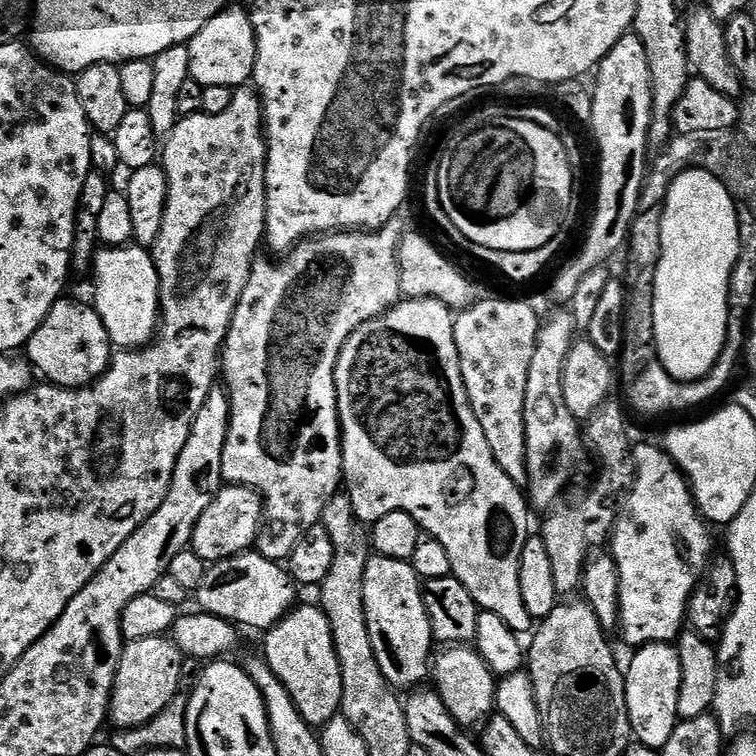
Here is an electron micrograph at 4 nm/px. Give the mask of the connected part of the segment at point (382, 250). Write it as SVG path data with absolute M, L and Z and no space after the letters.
M389 222L383 228L375 230L337 230L327 234L317 234L296 245L283 257L281 264L272 260L257 258L252 262L250 278L246 282L246 290L242 290L242 298L234 310L234 318L230 322L230 330L224 339L222 349L222 380L226 385L228 401L232 404L230 426L226 446L222 450L222 478L224 484L241 484L259 492L264 501L264 522L260 525L260 533L254 548L267 558L277 562L287 561L288 556L298 546L302 534L324 519L326 506L341 491L344 478L344 455L340 445L340 415L338 414L338 398L336 397L336 363L340 357L342 346L366 322L378 318L383 312L389 312L402 299L402 278L400 277L400 238L402 228L396 222Z

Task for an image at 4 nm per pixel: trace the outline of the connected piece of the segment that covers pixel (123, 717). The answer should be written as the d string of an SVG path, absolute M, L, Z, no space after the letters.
M168 636L127 641L120 655L112 697L108 703L110 724L113 724L111 727L116 730L137 728L166 710L170 698L181 695L180 679L184 676L184 663L184 653L176 641Z

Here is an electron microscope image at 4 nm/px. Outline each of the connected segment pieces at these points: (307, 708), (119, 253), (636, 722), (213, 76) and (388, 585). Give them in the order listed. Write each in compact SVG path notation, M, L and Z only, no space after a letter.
M319 606L300 607L293 607L274 627L267 629L262 656L282 686L286 686L290 698L294 698L294 706L298 706L298 714L302 714L304 721L323 726L341 715L342 670L326 614Z
M104 246L97 251L96 272L97 314L104 319L106 332L120 350L139 350L152 343L161 323L160 279L152 253L139 246Z
M671 643L645 644L637 649L625 669L624 689L627 714L633 737L647 748L662 749L680 719L677 714L678 690L681 689L681 662Z
M229 6L220 12L187 43L190 56L189 74L203 88L226 86L230 89L245 87L252 80L256 65L256 31L248 13L240 6Z
M373 555L366 566L364 605L370 646L374 646L374 658L378 658L378 666L382 666L382 674L388 683L397 690L412 690L423 685L430 676L434 641L424 605L422 581L411 563Z

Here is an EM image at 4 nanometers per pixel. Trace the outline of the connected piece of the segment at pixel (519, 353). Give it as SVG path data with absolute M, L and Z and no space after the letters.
M477 299L475 304L468 305L455 317L454 342L458 346L458 358L462 366L462 382L466 386L466 394L470 398L470 406L474 410L474 418L482 425L482 434L486 434L486 442L490 446L490 454L494 454L494 462L502 466L502 474L510 478L510 482L524 486L528 483L526 470L526 426L524 425L524 407L526 406L526 374L530 374L530 358L534 358L536 349L536 336L540 333L541 317L536 317L536 312L524 300L484 300Z

